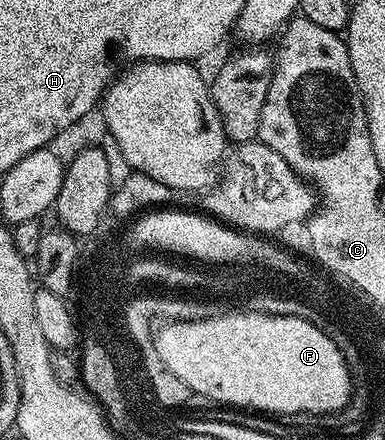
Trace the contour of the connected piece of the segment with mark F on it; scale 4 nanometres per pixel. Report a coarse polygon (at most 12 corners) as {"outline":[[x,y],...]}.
{"outline":[[309,318],[162,323],[193,394],[291,418],[340,413],[345,360]]}

